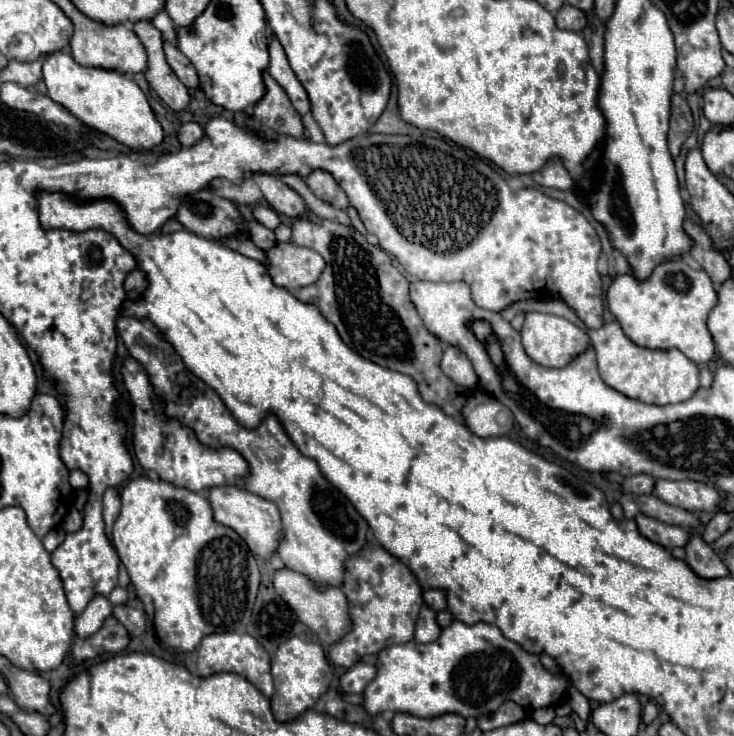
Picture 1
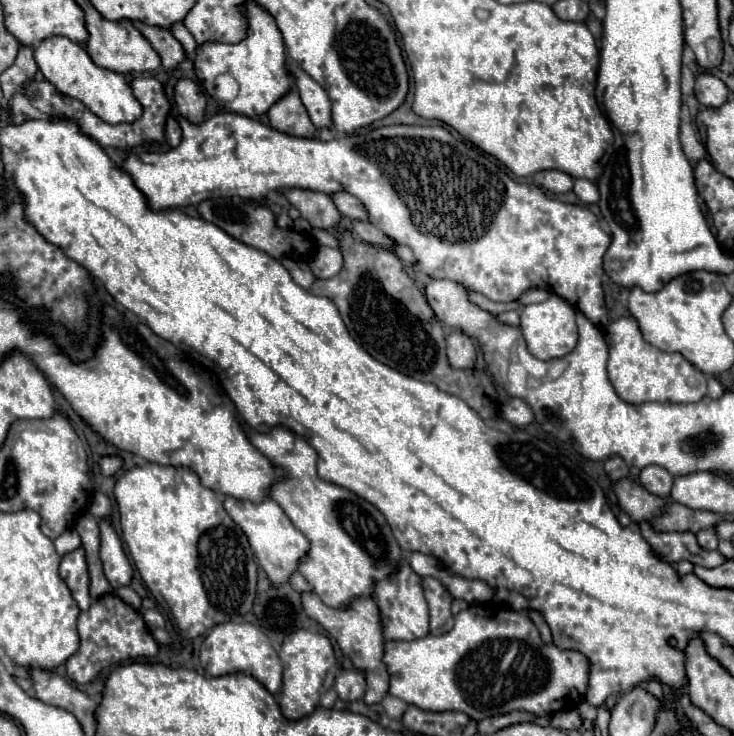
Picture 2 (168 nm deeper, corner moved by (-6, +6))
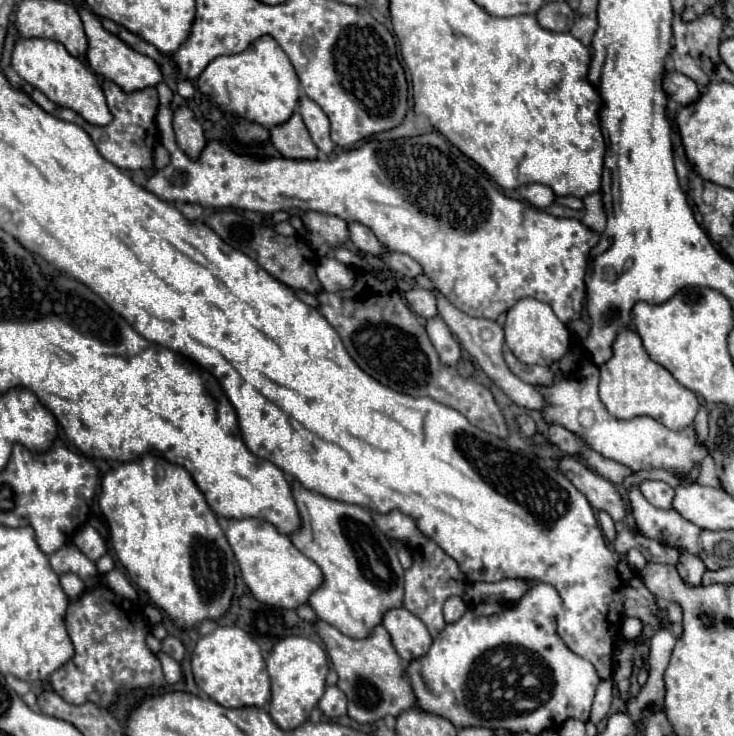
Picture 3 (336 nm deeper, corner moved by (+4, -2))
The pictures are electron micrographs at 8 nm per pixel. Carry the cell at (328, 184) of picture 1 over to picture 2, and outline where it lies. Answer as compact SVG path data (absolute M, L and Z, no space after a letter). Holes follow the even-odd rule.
M340 191L340 193L334 193L332 199L344 217L348 217L352 221L368 221L368 213L366 213L364 205L356 197L352 197L350 193Z

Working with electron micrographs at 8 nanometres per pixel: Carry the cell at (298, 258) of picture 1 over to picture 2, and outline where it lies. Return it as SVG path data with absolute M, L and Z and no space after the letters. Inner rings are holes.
M318 247L314 253L314 259L310 261L310 269L316 277L334 277L342 269L342 253L338 249L330 247Z

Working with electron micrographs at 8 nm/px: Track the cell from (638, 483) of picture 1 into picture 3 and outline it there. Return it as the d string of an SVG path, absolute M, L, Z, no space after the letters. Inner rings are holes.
M646 479L646 481L642 481L638 485L638 489L648 499L648 503L652 503L654 507L660 507L660 509L670 509L672 507L674 489L670 485L666 485L664 481L650 481L650 479Z

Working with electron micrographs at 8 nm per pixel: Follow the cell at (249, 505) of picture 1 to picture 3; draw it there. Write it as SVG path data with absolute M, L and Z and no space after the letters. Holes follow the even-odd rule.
M256 517L228 519L226 537L234 549L244 583L260 603L296 609L300 603L306 603L310 593L322 583L322 571L318 569L318 565L304 553L300 553L290 543L290 539L268 521Z

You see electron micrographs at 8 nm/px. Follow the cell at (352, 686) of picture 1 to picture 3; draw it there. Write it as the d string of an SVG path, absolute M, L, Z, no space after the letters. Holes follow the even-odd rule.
M332 685L332 687L326 687L326 693L322 695L318 707L322 707L322 713L326 717L340 717L340 715L346 715L348 697L342 689Z

